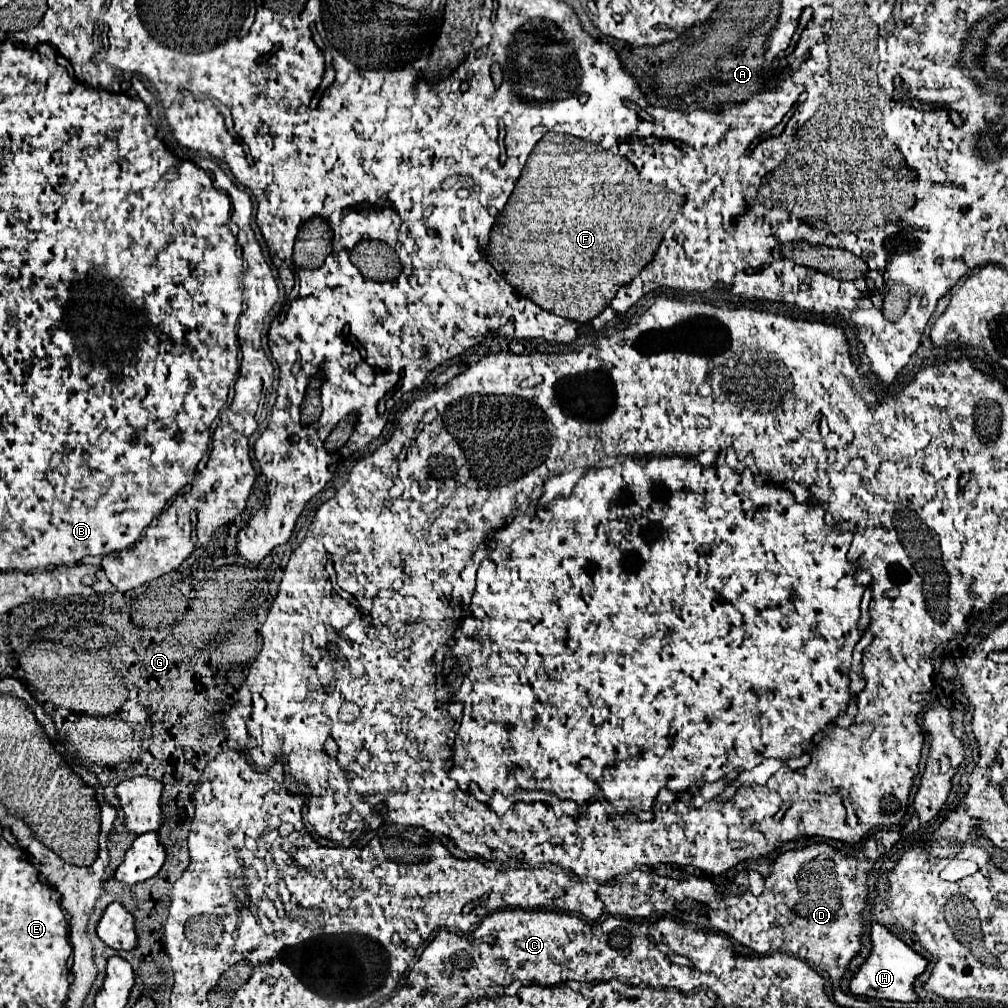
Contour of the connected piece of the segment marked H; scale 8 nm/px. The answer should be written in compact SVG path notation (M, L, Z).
M879 923L871 925L871 941L873 941L871 955L851 979L851 985L849 985L851 993L873 997L873 999L901 1001L901 1003L919 1001L919 995L915 993L913 985L915 985L915 979L925 971L927 959L921 957L915 949L911 949L901 939L897 939L885 925L879 925Z

